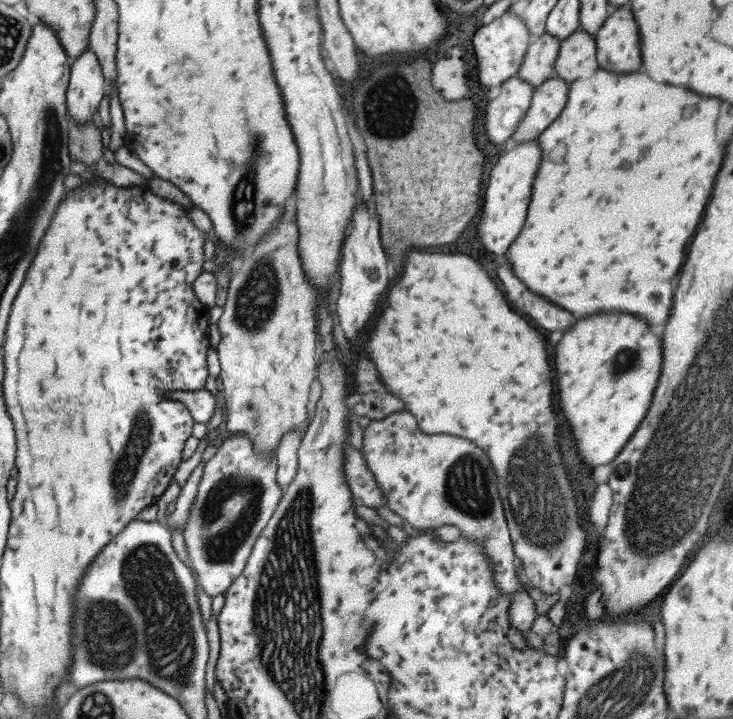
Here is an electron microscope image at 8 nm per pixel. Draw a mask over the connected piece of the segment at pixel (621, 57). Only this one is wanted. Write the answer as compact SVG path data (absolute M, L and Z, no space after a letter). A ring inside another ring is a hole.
M629 2L610 9L594 35L596 64L608 72L631 72L641 64L639 34Z

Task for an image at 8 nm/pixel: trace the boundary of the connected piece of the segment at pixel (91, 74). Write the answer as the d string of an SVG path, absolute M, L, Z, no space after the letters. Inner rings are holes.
M85 48L77 59L71 60L65 91L66 116L79 127L93 120L99 100L104 95L105 78L101 70L89 48Z

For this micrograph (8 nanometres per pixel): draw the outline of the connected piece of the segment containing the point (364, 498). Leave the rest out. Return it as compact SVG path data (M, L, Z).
M348 444L343 448L343 473L345 473L348 489L353 498L359 498L362 505L377 511L386 507L382 489L367 469L367 463L361 452Z

